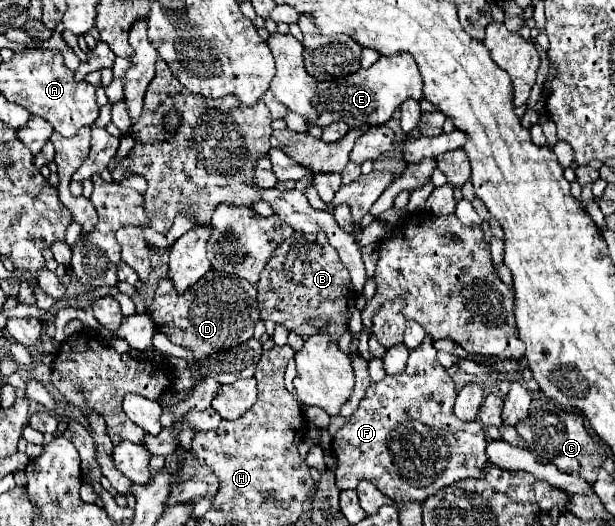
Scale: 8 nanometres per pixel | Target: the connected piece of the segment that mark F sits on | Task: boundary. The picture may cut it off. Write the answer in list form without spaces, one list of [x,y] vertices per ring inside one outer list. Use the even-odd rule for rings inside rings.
[[[426,335],[422,345],[410,353],[402,375],[386,375],[382,381],[370,381],[358,409],[332,439],[332,451],[338,463],[334,471],[338,489],[356,489],[360,479],[368,479],[396,503],[424,501],[454,481],[482,475],[482,467],[488,463],[484,429],[478,421],[460,421],[454,415],[456,385],[438,363],[436,353],[430,335]]]

